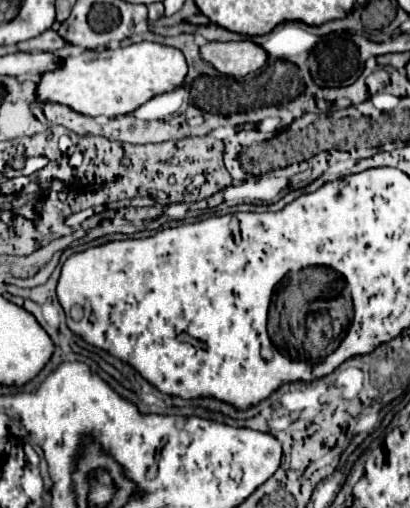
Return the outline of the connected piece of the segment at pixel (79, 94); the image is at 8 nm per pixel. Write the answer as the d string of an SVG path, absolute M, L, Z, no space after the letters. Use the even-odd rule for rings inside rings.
M135 43L129 47L117 47L117 49L99 49L99 51L85 51L77 57L65 57L61 65L55 71L45 71L41 75L41 81L37 83L37 101L39 103L59 103L67 105L73 111L87 115L87 117L117 117L127 115L141 107L151 97L177 89L187 75L187 63L179 49L159 45L159 43Z

